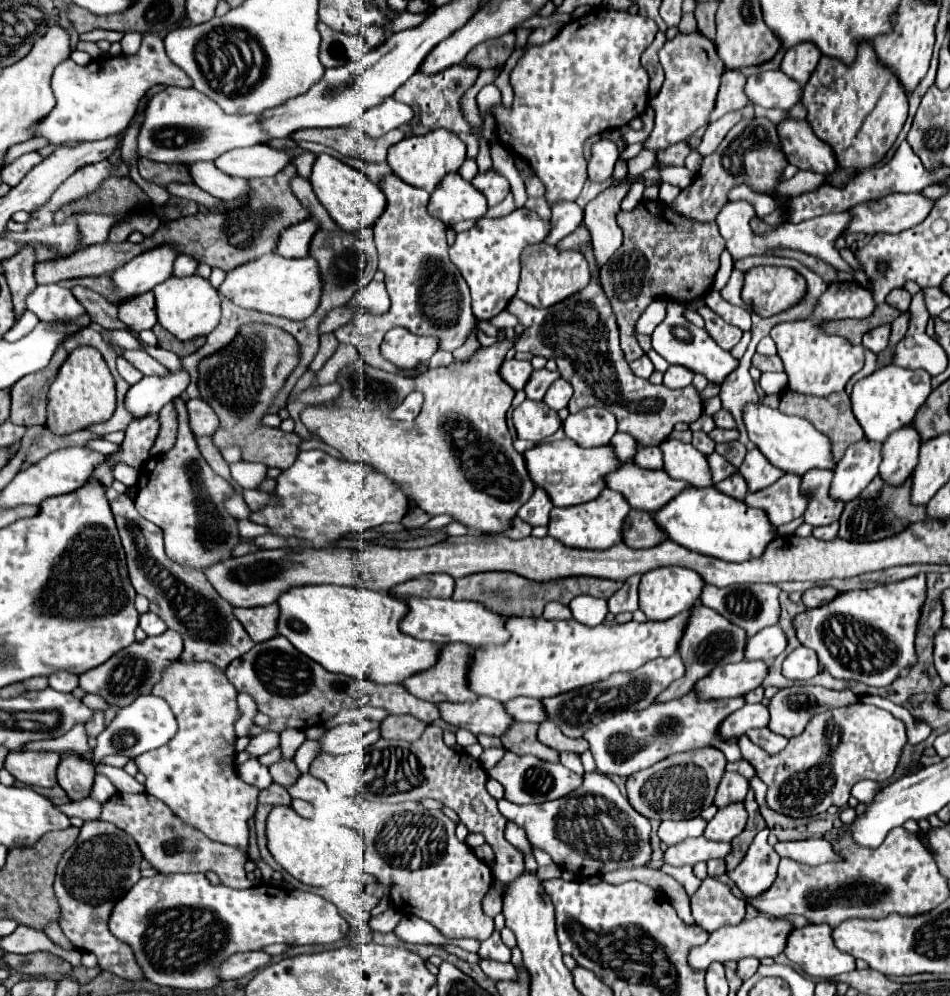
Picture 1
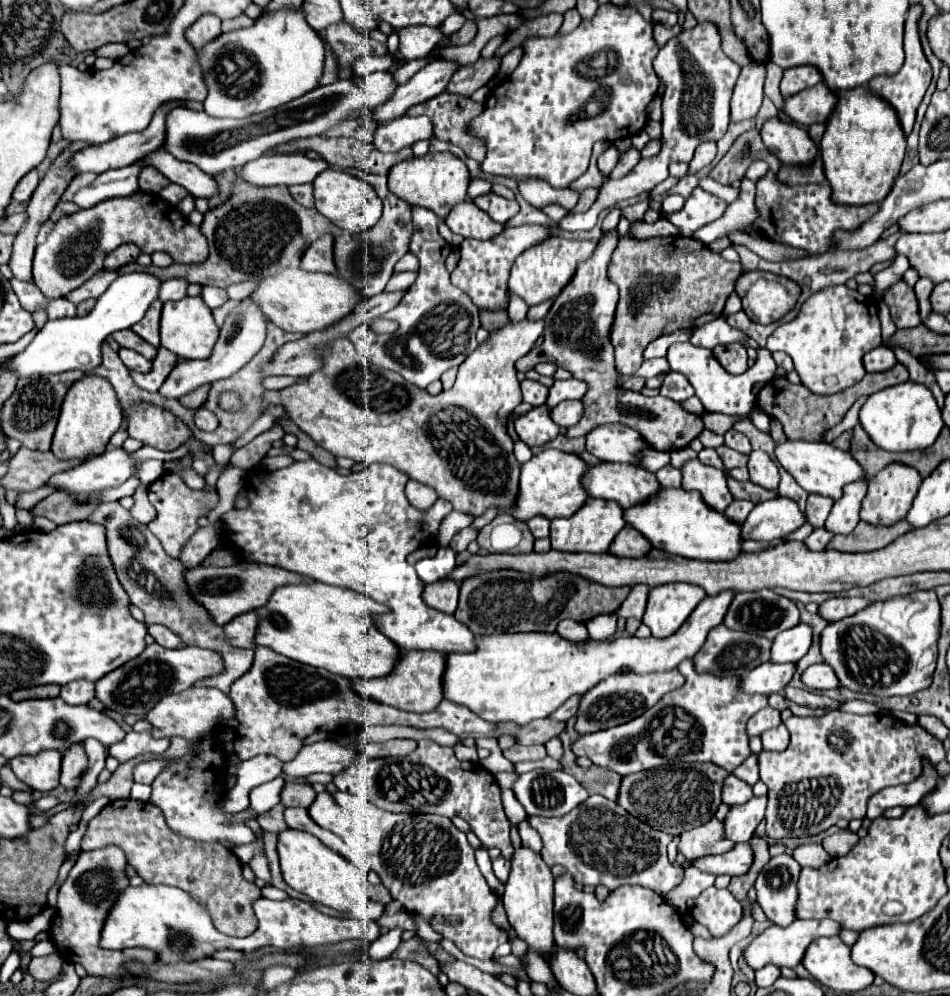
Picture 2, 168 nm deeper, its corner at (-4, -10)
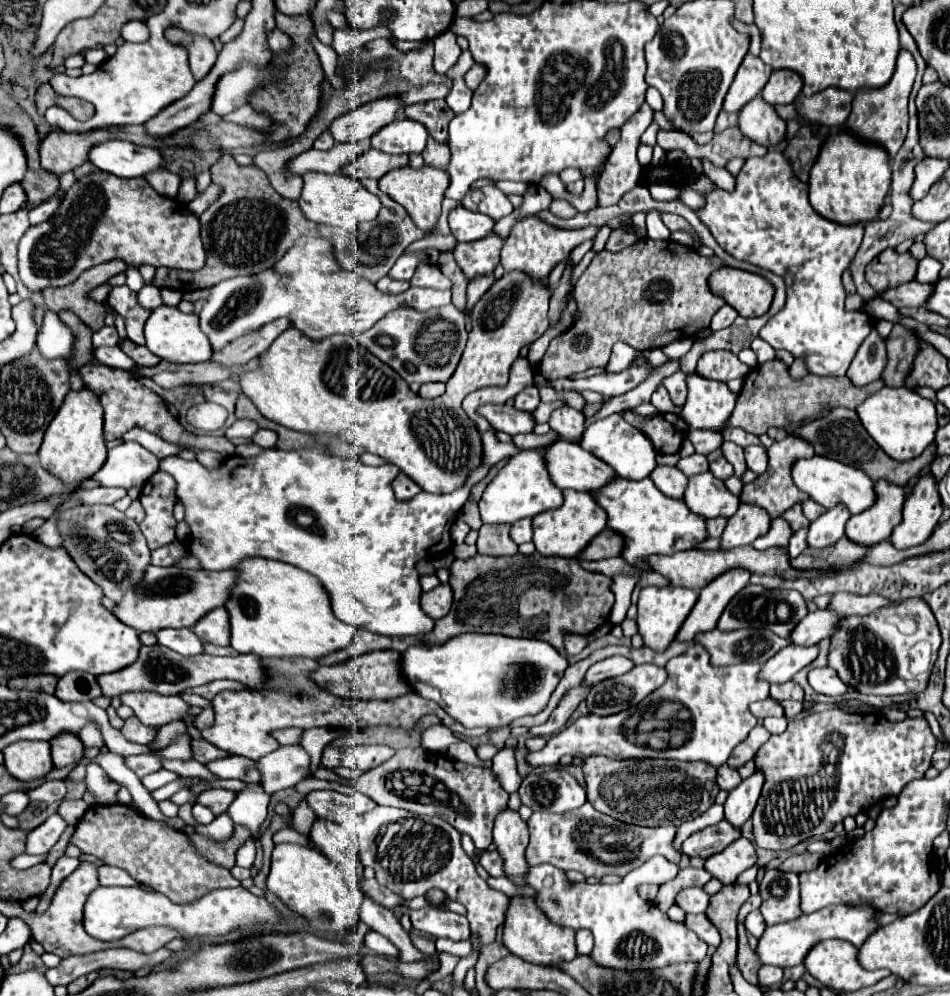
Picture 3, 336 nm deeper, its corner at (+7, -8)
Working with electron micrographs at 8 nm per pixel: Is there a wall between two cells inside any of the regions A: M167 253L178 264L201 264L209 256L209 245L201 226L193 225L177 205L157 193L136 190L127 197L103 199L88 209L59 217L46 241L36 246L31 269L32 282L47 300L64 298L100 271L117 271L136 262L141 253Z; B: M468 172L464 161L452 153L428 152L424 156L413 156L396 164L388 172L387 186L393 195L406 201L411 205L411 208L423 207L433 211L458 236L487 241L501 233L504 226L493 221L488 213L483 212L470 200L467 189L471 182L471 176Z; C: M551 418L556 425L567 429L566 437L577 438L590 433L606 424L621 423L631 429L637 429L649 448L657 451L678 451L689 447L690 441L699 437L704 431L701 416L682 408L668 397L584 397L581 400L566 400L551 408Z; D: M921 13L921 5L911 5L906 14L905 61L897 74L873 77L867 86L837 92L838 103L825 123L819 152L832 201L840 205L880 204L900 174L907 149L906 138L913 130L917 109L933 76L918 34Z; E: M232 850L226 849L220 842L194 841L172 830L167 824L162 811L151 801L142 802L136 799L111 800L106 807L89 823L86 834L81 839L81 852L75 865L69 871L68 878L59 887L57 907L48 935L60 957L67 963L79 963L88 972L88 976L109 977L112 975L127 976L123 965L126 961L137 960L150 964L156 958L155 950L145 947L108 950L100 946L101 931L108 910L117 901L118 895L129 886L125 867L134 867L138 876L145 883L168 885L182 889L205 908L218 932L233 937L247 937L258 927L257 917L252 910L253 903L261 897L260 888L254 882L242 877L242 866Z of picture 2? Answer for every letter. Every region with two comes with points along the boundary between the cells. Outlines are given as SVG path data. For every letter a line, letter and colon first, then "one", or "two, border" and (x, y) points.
A: two, border (141, 252), (132, 243), (124, 243), (117, 246), (105, 258), (102, 265), (103, 269)
B: two, border (469, 198), (458, 202), (446, 215), (445, 220)
C: two, border (581, 400), (583, 414), (575, 424), (567, 429)
D: two, border (867, 86), (867, 89), (894, 113), (895, 121), (905, 138)
E: two, border (81, 852), (115, 845), (123, 852), (127, 864)

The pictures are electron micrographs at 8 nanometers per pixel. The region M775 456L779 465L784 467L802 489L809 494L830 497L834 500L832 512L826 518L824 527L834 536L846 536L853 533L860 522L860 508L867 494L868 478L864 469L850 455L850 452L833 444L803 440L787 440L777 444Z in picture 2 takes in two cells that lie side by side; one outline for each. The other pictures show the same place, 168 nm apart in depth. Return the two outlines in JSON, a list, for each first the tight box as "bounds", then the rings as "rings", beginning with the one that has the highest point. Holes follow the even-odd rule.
[{"bounds":[775,440,867,502],"rings":[[[787,440],[785,443],[777,444],[775,456],[779,465],[794,477],[802,489],[809,494],[830,497],[834,502],[843,497],[843,488],[846,485],[867,478],[864,469],[860,468],[860,464],[855,461],[850,452],[844,452],[833,444]]]},{"bounds":[824,478,868,536],"rings":[[[868,478],[858,480],[843,488],[843,497],[836,500],[830,516],[826,518],[824,527],[834,536],[846,536],[853,533],[860,522],[860,508],[867,494]]]}]

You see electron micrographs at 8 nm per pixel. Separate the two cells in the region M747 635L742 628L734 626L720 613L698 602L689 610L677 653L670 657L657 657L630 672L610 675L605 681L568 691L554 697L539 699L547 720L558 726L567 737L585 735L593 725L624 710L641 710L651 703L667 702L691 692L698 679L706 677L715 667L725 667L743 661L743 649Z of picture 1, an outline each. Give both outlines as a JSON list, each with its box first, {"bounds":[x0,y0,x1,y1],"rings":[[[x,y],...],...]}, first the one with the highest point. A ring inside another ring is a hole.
[{"bounds":[655,602,747,703],"rings":[[[701,602],[696,603],[689,610],[689,616],[687,616],[677,649],[688,672],[685,677],[674,681],[662,693],[659,693],[655,703],[683,697],[687,692],[691,692],[694,683],[698,679],[706,677],[715,667],[725,667],[728,664],[743,661],[743,649],[745,649],[746,640],[747,635],[742,628],[734,626],[733,623],[722,617],[720,613],[710,609],[710,607],[705,607]]]},{"bounds":[539,653,688,738],"rings":[[[674,653],[670,657],[657,657],[630,672],[621,672],[610,675],[605,681],[591,683],[589,686],[568,691],[554,697],[539,699],[546,712],[547,720],[558,726],[559,731],[567,737],[577,738],[585,735],[593,725],[613,716],[614,713],[624,710],[641,710],[655,702],[659,693],[662,693],[671,683],[685,677],[688,672],[680,654]]]}]

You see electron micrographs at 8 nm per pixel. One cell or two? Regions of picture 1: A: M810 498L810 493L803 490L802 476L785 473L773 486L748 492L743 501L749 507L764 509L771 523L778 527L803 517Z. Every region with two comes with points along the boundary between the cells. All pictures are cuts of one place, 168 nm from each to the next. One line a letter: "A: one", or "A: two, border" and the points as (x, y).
A: one

